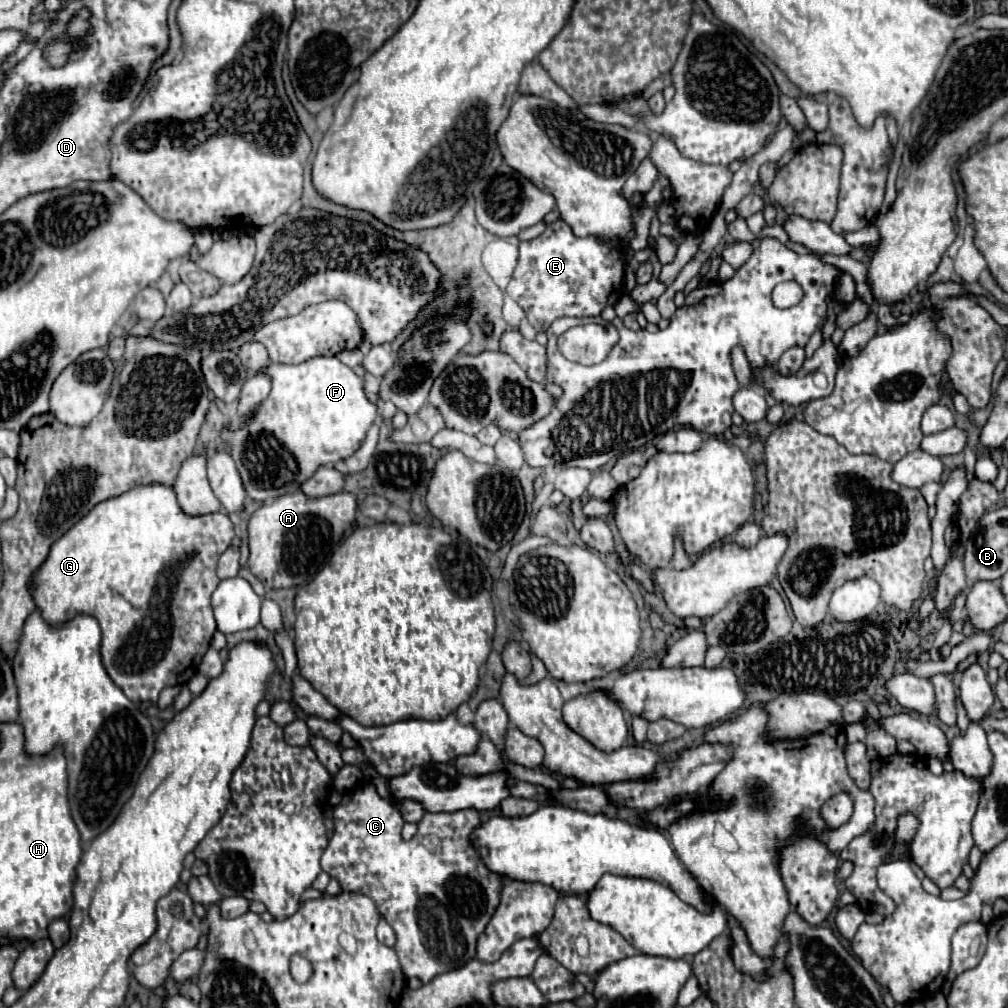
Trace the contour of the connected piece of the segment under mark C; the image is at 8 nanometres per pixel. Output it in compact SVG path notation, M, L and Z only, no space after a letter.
M361 782L349 790L333 810L335 834L321 856L321 868L331 878L337 878L347 892L361 892L375 900L377 910L385 916L387 924L397 934L397 956L407 978L419 978L423 984L431 982L437 974L465 966L475 958L479 934L493 918L503 888L503 876L491 872L481 860L471 834L481 826L477 810L425 814L419 822L419 832L409 842L401 840L403 818L397 806L383 800L371 782Z

